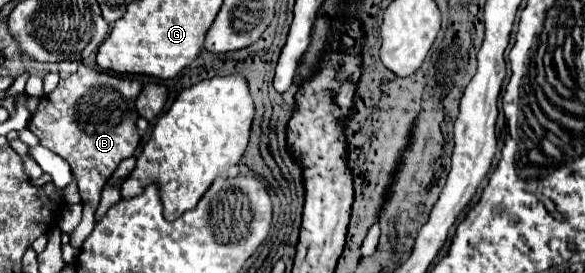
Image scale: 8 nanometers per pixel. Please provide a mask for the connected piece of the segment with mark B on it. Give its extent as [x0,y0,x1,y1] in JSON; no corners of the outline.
[27,66,143,248]

